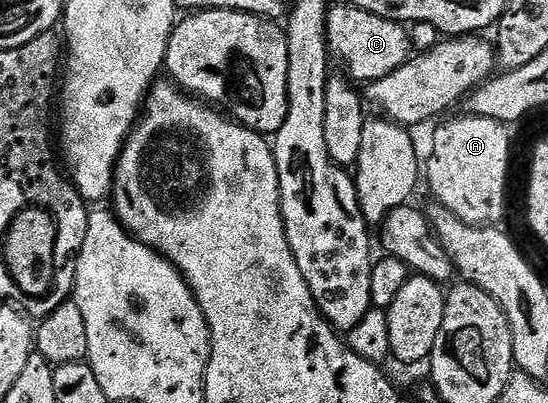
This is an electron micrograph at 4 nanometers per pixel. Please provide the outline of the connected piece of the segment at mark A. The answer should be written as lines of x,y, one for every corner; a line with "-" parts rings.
474,114
447,120
435,132
431,140
431,157
425,160
425,184
431,187
440,209
446,210
466,224
495,226
503,216
507,204
507,167
511,164
511,136
508,125
493,118
481,118

